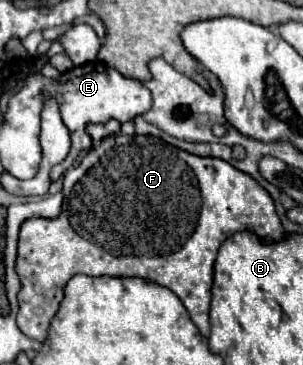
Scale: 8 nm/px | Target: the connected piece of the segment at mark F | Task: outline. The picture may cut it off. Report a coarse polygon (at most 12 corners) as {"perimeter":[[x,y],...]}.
{"perimeter":[[109,136],[21,226],[17,326],[75,274],[143,278],[209,336],[235,232],[279,242],[249,174]]}

